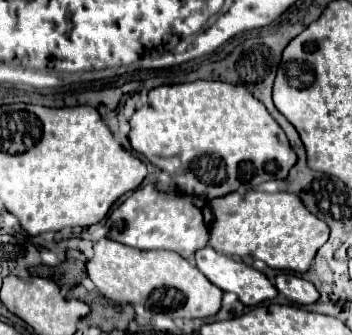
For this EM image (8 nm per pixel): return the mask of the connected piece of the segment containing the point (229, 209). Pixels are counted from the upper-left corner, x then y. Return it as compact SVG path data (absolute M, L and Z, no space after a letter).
M232 192L228 196L210 200L210 208L214 214L210 230L212 246L232 256L246 257L242 262L250 266L253 261L262 260L276 270L306 272L318 248L328 240L328 226L310 214L302 200L290 192Z

